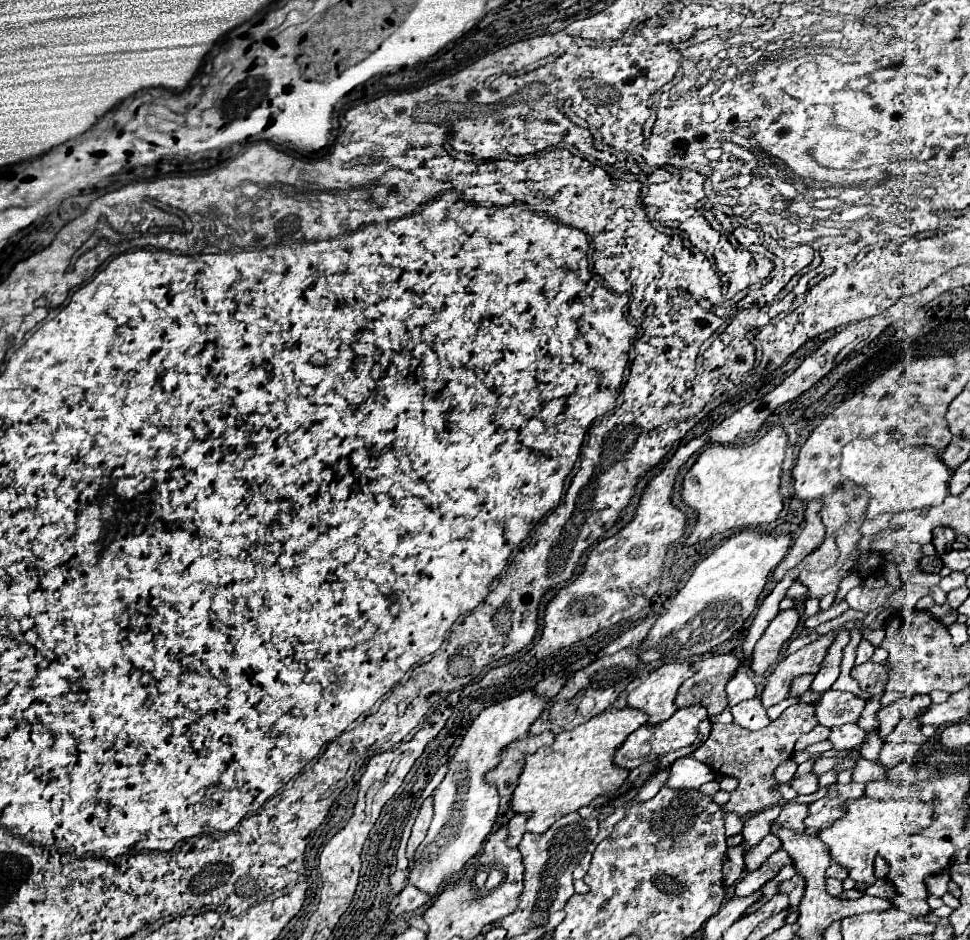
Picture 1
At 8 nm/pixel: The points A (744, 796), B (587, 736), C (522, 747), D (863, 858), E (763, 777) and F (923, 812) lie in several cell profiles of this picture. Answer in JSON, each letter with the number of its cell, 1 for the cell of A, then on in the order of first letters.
{"A":1,"B":2,"C":3,"D":4,"E":1,"F":4}

